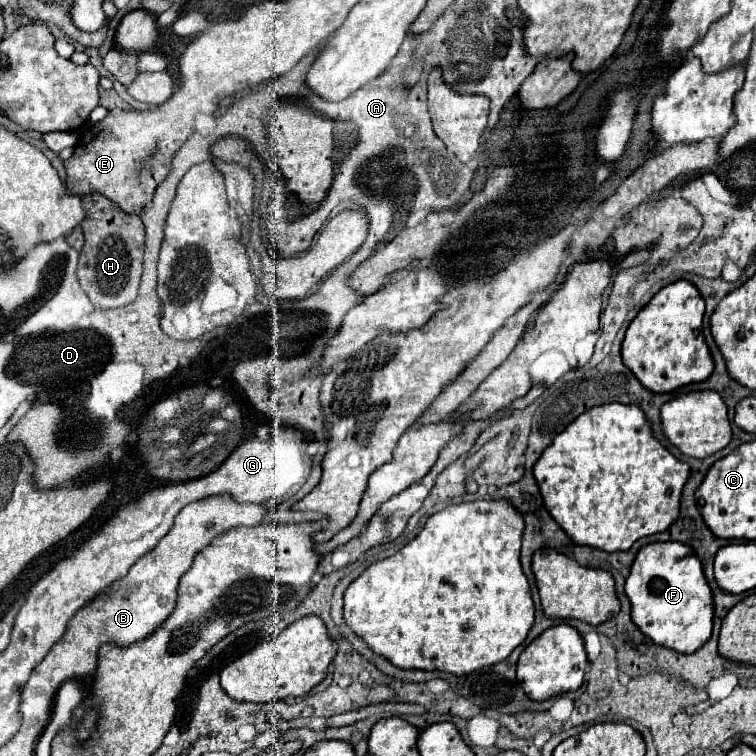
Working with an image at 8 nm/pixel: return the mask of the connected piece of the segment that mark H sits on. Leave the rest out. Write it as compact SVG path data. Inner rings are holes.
M82 197L82 201L84 201L86 217L80 223L80 227L84 231L86 243L84 243L84 249L80 253L78 281L80 281L82 289L88 293L94 307L102 307L102 309L124 307L136 299L140 277L142 277L142 255L144 255L142 219L138 215L126 215L126 213L114 209L114 205L110 205L110 201L106 201L106 197Z

